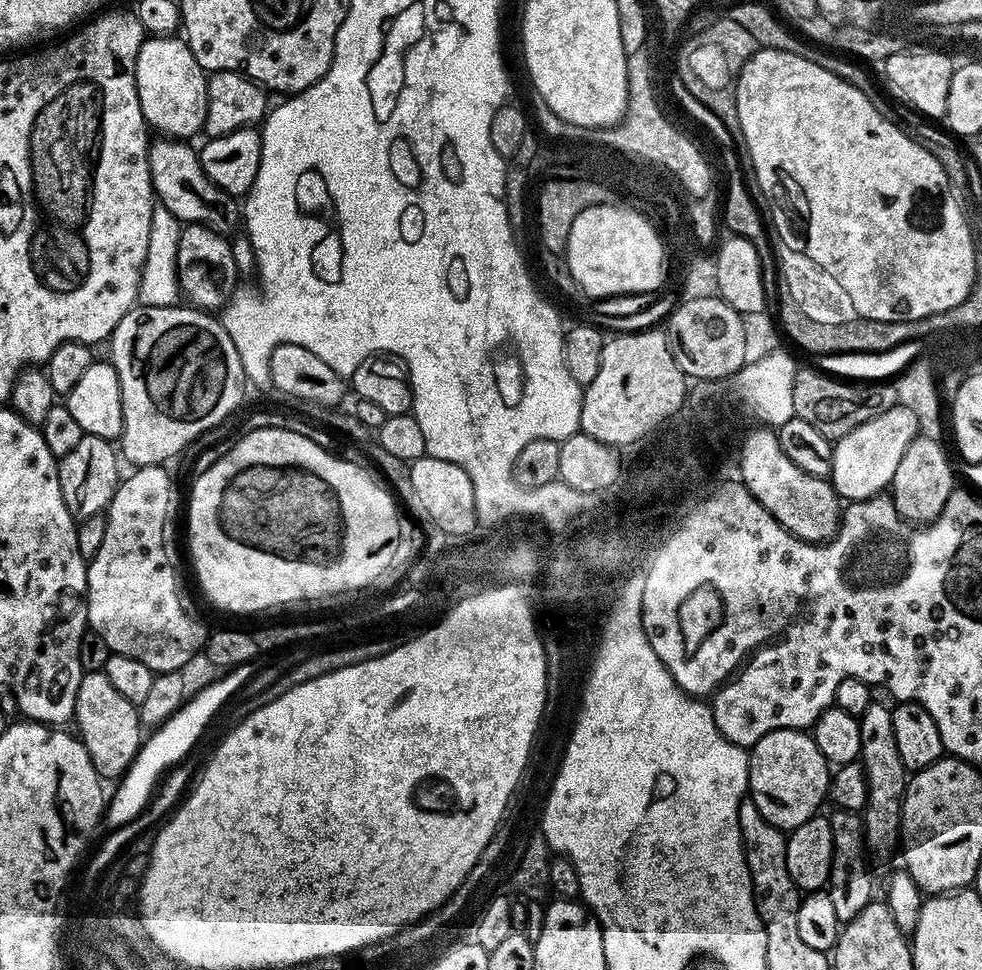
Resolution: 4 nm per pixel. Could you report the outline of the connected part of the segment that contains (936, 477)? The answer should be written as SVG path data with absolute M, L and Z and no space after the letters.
M917 435L915 440L906 446L906 454L902 454L902 462L898 462L898 470L894 470L894 478L890 485L890 499L896 506L896 511L905 520L923 526L938 518L942 506L950 498L954 490L952 484L952 464L944 453L940 440L931 440Z

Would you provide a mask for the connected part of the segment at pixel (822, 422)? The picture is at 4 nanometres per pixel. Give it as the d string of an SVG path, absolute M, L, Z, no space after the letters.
M797 367L794 374L795 416L810 422L814 430L835 442L850 434L862 422L870 422L878 414L890 410L897 404L897 385L891 384L843 384L832 376L823 376L812 368Z

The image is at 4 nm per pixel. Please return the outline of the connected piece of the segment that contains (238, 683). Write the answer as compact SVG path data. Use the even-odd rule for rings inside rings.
M251 663L239 664L231 670L225 671L221 680L213 682L209 688L204 688L196 697L189 699L184 705L159 728L151 733L152 736L141 743L136 752L136 757L131 766L119 777L115 785L116 793L111 793L106 804L106 811L102 817L103 823L109 824L109 829L118 829L128 823L139 820L145 815L162 777L173 766L179 765L184 760L183 756L195 746L204 732L204 727L212 720L212 715L247 682L252 676Z

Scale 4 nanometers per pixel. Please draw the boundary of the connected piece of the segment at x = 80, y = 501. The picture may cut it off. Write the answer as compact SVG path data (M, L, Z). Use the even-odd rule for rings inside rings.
M87 434L82 438L82 442L78 442L78 446L74 446L74 450L70 450L70 454L59 457L58 482L62 486L66 510L70 510L73 520L79 522L86 518L94 518L107 509L108 503L116 493L116 485L122 479L119 463L121 464L121 461L118 459L113 441Z

